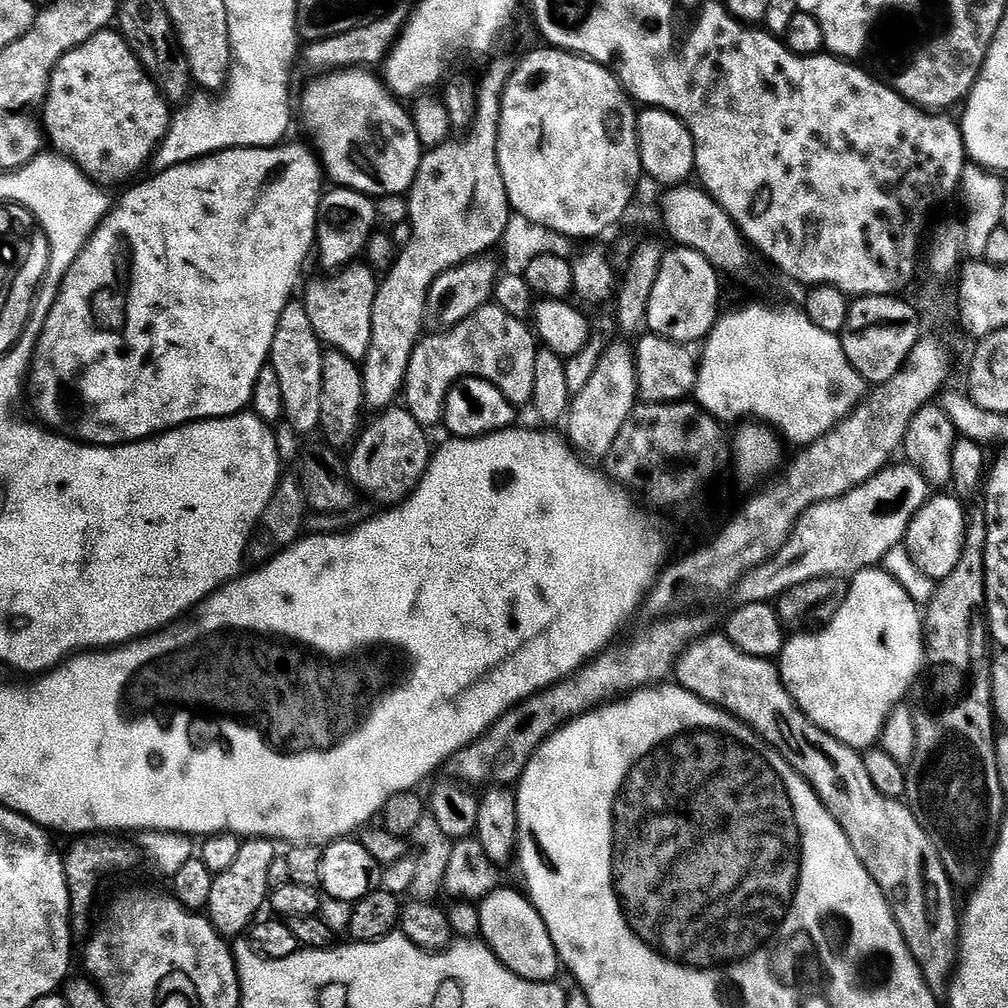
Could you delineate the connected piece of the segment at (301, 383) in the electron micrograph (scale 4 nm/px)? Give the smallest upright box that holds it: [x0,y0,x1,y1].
[270,302,324,433]

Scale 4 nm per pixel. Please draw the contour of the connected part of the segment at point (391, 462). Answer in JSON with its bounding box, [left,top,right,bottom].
[346,406,430,506]

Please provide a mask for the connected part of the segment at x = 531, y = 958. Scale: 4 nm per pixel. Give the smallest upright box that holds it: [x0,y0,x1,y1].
[478,886,561,986]

